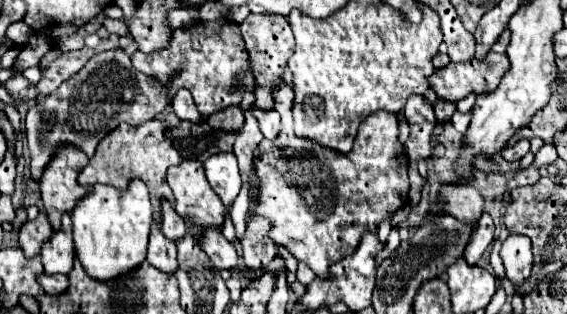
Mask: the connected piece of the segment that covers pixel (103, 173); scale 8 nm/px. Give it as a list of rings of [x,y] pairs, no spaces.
[[[147,121],[137,127],[131,127],[127,123],[121,123],[115,131],[111,131],[97,147],[95,157],[87,163],[87,167],[79,175],[79,183],[83,187],[95,185],[95,183],[107,183],[117,189],[127,189],[131,179],[143,179],[151,193],[153,201],[153,217],[157,225],[161,225],[161,199],[167,199],[171,205],[175,205],[173,193],[167,185],[167,169],[171,165],[179,165],[183,159],[179,151],[173,147],[169,139],[165,139],[165,129],[169,125],[165,121]]]

